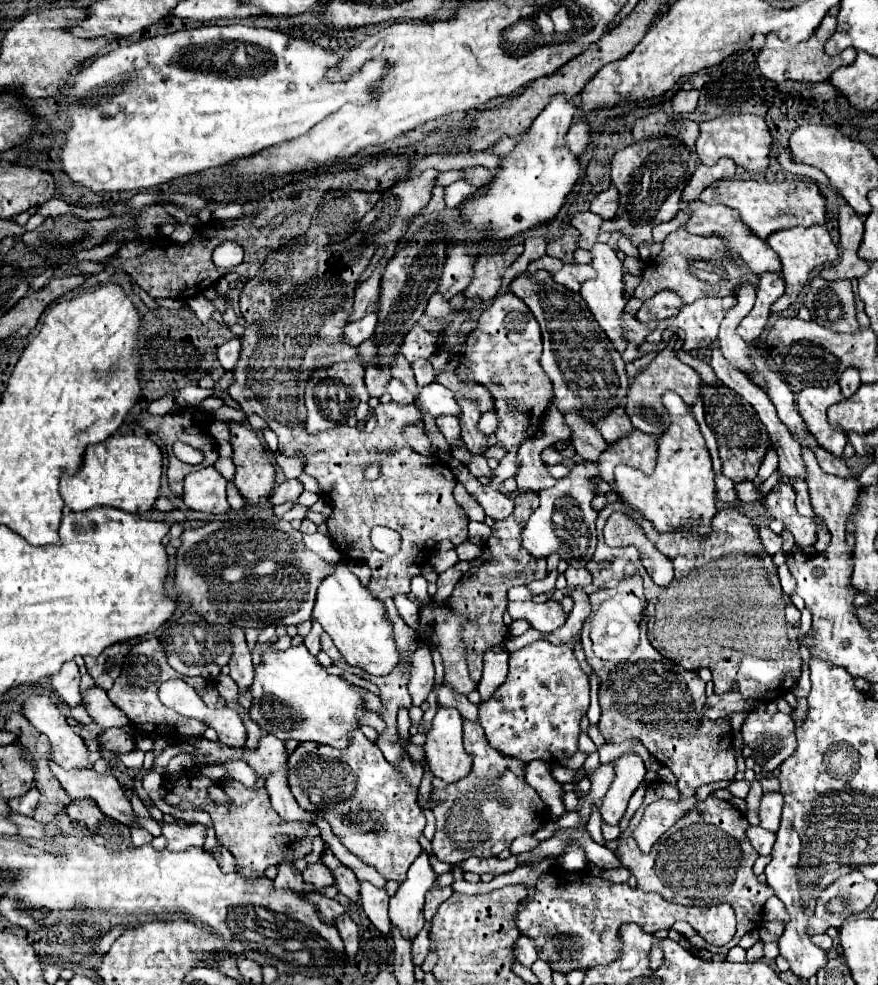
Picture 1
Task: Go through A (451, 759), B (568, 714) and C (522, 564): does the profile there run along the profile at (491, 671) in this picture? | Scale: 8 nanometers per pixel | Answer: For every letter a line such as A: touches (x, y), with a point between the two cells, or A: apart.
A: apart
B: touches (502, 682)
C: touches (483, 659)

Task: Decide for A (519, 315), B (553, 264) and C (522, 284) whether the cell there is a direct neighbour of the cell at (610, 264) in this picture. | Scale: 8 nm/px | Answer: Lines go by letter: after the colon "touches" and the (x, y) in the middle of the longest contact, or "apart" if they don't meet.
A: apart
B: apart
C: touches (598, 323)

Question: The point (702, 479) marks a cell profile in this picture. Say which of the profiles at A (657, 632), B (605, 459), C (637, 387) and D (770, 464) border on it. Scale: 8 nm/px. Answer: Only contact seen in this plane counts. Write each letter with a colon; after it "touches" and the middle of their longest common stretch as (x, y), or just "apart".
A: touches (664, 532)
B: touches (637, 467)
C: touches (667, 411)
D: apart

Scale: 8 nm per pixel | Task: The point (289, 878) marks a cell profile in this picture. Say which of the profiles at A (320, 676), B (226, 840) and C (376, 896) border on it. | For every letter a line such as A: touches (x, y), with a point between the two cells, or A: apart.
A: apart
B: touches (284, 860)
C: apart

